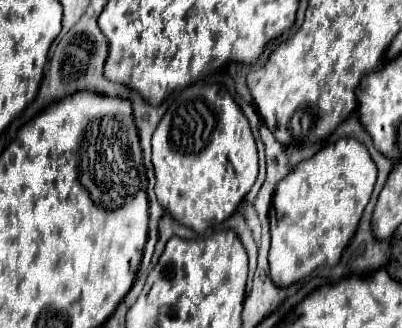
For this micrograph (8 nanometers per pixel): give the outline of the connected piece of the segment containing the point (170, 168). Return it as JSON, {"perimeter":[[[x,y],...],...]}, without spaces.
{"perimeter":[[[192,84],[188,88],[184,88],[170,104],[168,112],[164,114],[164,118],[160,120],[154,136],[152,136],[152,164],[154,164],[154,172],[156,172],[156,198],[158,198],[158,204],[168,210],[172,214],[172,218],[176,218],[180,224],[192,228],[194,232],[202,234],[206,232],[210,226],[214,224],[220,224],[224,222],[228,216],[234,214],[234,210],[238,208],[238,204],[244,200],[244,196],[250,192],[250,188],[254,186],[256,178],[258,178],[258,150],[256,150],[256,142],[254,142],[254,136],[252,136],[252,130],[250,130],[250,124],[244,116],[244,112],[238,108],[238,104],[232,100],[232,96],[228,94],[228,90],[222,86],[222,84]]]}

